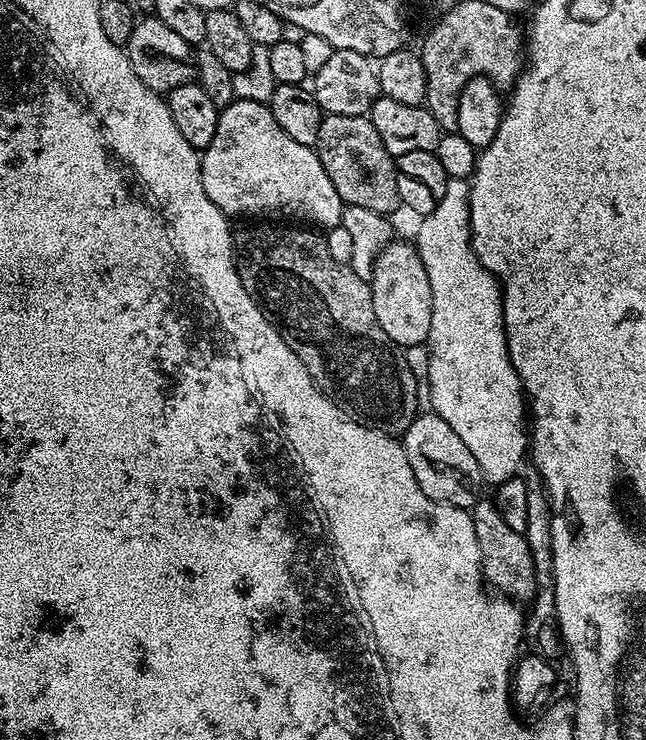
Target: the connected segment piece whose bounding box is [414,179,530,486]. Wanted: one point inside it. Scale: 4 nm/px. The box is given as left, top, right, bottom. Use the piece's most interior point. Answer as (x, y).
(474, 386)

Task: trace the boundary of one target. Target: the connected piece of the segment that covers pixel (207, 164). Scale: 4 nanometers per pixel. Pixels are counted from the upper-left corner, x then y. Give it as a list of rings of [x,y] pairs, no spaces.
[[[235,99],[219,109],[219,114],[214,138],[210,138],[210,146],[200,156],[202,186],[214,206],[232,218],[273,212],[276,216],[293,216],[296,222],[309,220],[312,224],[321,224],[324,230],[342,224],[345,205],[322,162],[312,148],[294,142],[274,122],[267,103]]]

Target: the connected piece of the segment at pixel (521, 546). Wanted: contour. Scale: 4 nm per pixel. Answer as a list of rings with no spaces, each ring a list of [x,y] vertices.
[[[481,502],[471,509],[476,537],[480,543],[480,570],[489,589],[497,588],[501,597],[513,602],[528,602],[536,594],[534,560],[530,558],[530,546],[523,532],[510,530],[502,514],[487,502]]]

